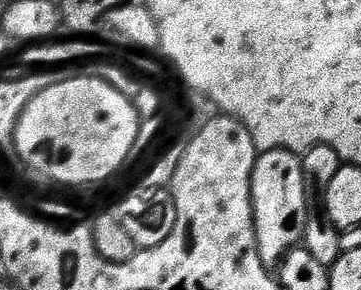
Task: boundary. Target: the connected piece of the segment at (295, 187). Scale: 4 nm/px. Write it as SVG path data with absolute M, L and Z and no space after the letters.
M273 149L267 153L259 152L254 161L250 180L254 230L260 259L267 267L274 267L291 249L303 244L306 235L306 176L302 170L302 158L291 149Z

